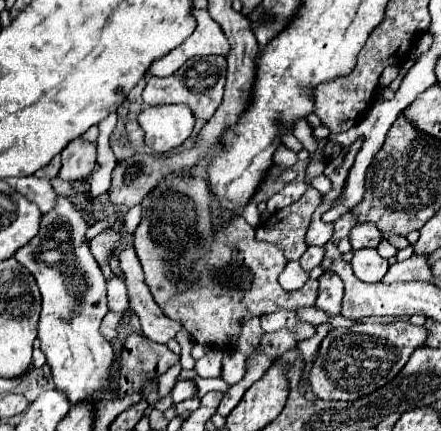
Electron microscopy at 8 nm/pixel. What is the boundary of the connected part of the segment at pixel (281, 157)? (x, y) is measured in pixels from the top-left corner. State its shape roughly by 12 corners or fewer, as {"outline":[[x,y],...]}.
{"outline":[[280,145],[274,153],[278,167],[292,167],[296,153],[286,145]]}

